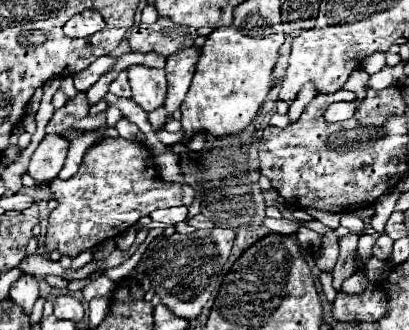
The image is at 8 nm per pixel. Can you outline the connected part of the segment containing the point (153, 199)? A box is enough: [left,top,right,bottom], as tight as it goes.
[45,136,183,258]

